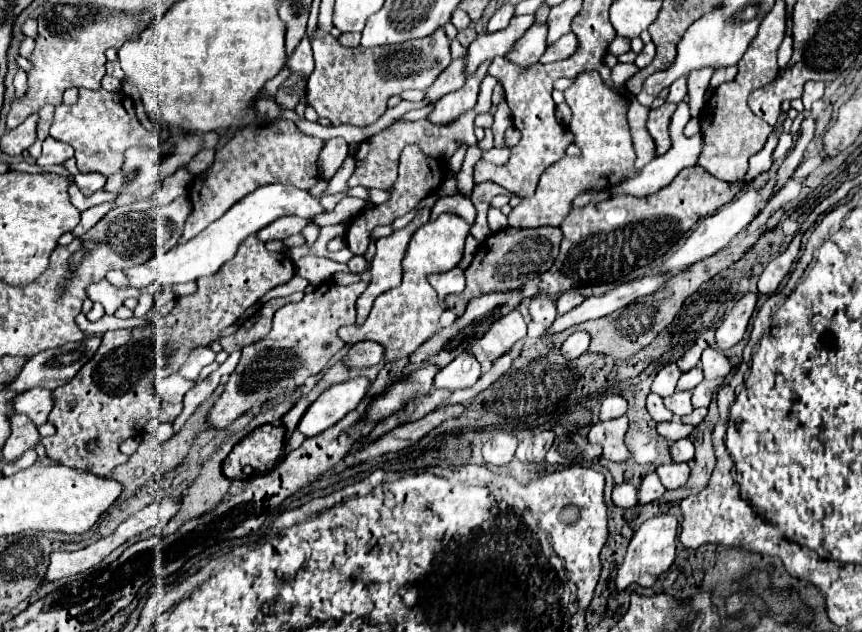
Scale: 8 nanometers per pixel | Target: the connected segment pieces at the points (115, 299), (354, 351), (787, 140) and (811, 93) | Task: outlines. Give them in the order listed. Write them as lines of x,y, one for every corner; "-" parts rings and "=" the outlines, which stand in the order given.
107,279
95,283
95,285
89,285
87,287
87,295
91,301
99,301
103,307
105,307
105,313
107,315
113,315
117,311
117,307
131,295
139,295
141,291
137,289
117,289
113,287
=
361,341
351,347
351,351
345,355
345,363
351,361
351,369
361,369
361,367
371,367
379,363
385,357
385,347
375,341
=
781,133
781,137
779,137
779,145
777,145
775,151
773,151
773,159
785,157
785,155
791,151
791,147
793,147
793,137
791,137
789,133
=
809,81
809,83
805,85
803,97
801,97
801,99
803,99
803,105
805,105
805,111
811,109
813,101
817,101
817,99
823,97
823,89
825,89
825,85
823,85
821,81

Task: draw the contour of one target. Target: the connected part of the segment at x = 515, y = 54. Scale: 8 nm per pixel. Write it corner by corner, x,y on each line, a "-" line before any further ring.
547,23
531,25
527,33
515,43
513,51
507,55
509,61
519,63
521,67
529,67
539,61
539,57
547,49

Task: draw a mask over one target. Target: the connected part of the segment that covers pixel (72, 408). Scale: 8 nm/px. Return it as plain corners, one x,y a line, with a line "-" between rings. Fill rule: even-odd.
251,235
239,245
235,257
227,261
215,275
201,277
197,281
199,289
195,293
179,297
177,305
173,307
169,315
165,317
155,315
151,317
151,325
141,327
141,329
107,331
103,335
99,349
95,351
95,357
91,357
91,361
87,361
87,365
83,365
81,371
71,381
51,391
53,409
49,413
49,423
55,425
57,433
53,437
41,439
41,443
45,445
47,457
67,467
75,467
75,469
89,467
93,473
109,477
117,465
127,461
127,455
119,451
121,441
141,435
145,425
159,413
161,401
159,401
159,395
155,393
155,381
159,381
161,377
169,377
171,373
177,373
177,369
183,365
183,361
187,361
193,349
207,347
213,341
217,341
221,337
221,331
231,327
247,307
257,303
271,289
287,283
293,275
295,275
295,265
291,269
291,259
285,253
267,251
267,247
255,235
-
89,439
99,441
99,447
95,449
95,453
87,451

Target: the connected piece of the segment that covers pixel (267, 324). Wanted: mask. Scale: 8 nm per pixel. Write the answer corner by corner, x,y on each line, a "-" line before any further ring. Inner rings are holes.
293,293
289,297
283,297
283,299
271,299
267,301
265,305
259,307
259,311
255,315
251,315
233,335
229,337
221,337
219,343
223,345
223,349
227,353
231,351
237,351
237,349
243,349
263,337
267,337
267,333
271,331
271,321
273,321
273,313
283,307
285,303
291,303
291,301
301,301
303,293

